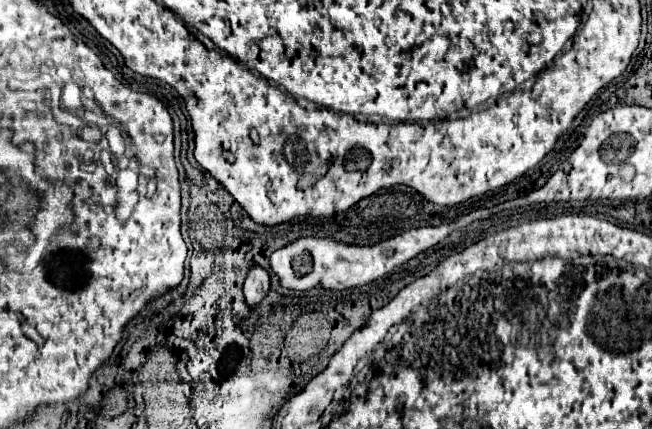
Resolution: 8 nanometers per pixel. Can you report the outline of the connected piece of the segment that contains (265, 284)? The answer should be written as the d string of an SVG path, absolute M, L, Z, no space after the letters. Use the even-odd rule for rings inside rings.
M254 266L248 276L246 276L246 282L244 282L244 300L250 308L258 306L258 302L264 300L264 296L268 294L270 290L270 276L264 268L260 266Z

